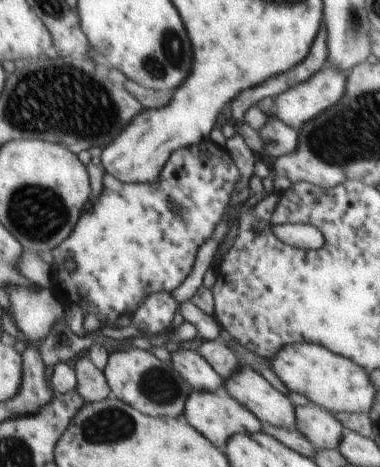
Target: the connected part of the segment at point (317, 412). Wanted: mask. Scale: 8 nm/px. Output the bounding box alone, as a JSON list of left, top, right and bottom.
[294,402,345,450]

